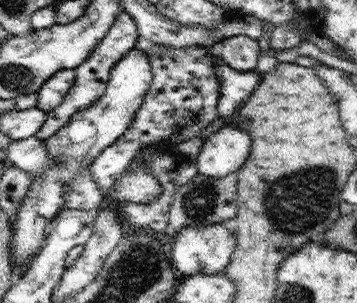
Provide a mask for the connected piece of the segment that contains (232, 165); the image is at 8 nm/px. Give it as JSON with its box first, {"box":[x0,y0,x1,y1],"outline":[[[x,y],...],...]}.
{"box":[196,121,250,179],"outline":[[[227,121],[218,132],[206,138],[196,161],[198,173],[215,179],[237,173],[250,155],[250,145],[248,131]]]}

